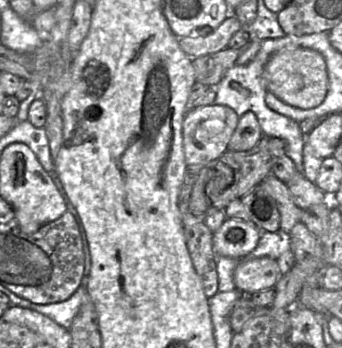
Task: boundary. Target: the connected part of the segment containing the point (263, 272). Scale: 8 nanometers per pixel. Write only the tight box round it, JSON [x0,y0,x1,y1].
[234,257,282,295]

